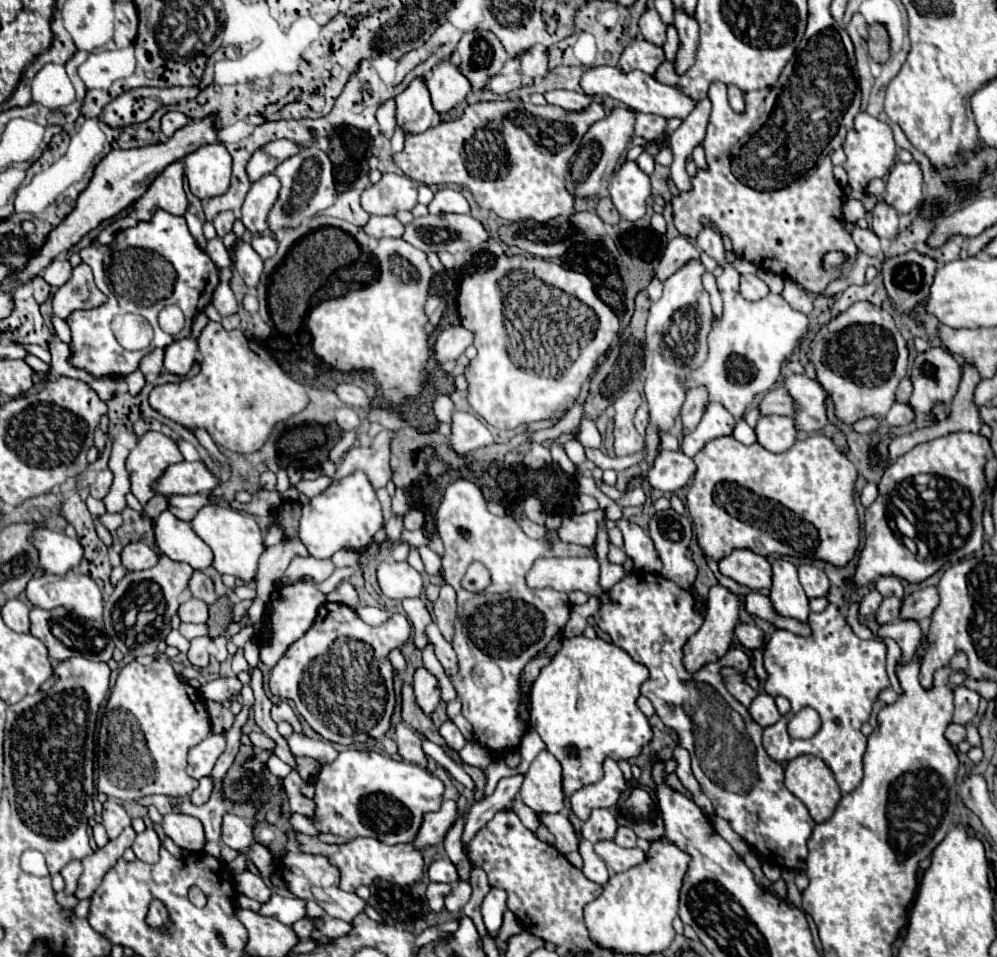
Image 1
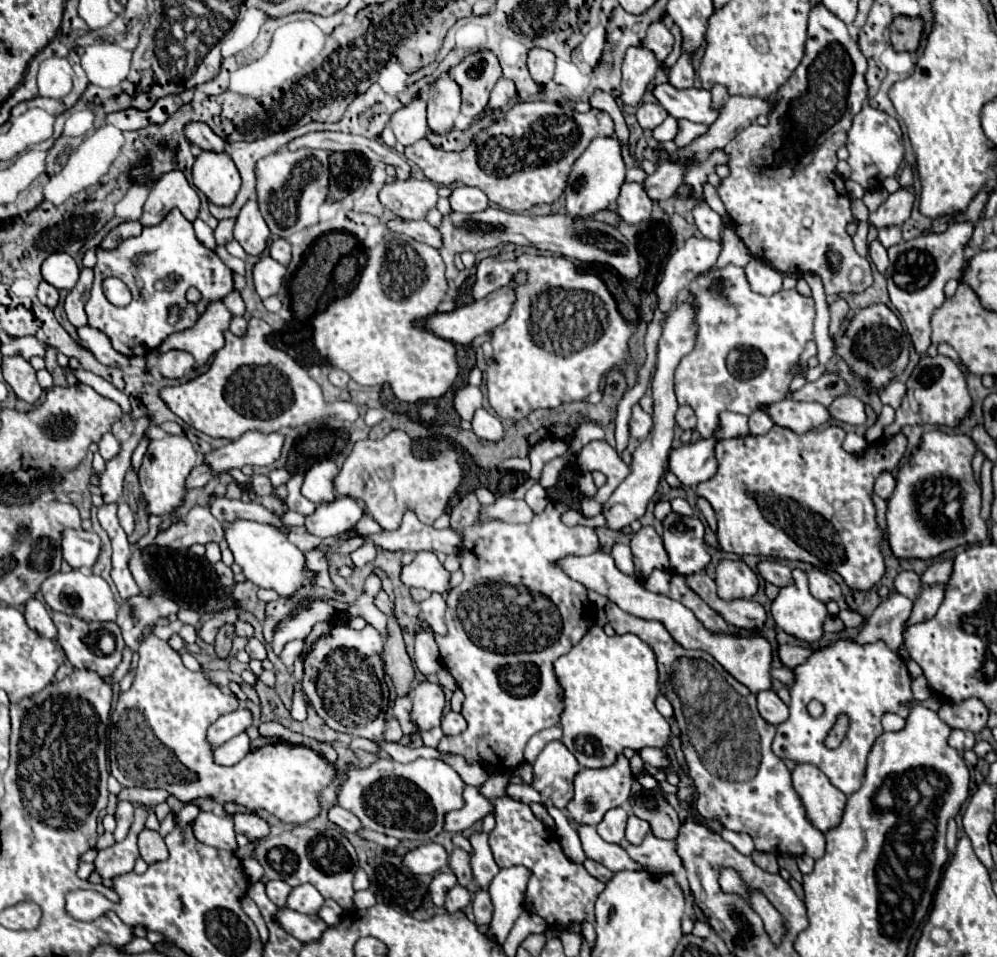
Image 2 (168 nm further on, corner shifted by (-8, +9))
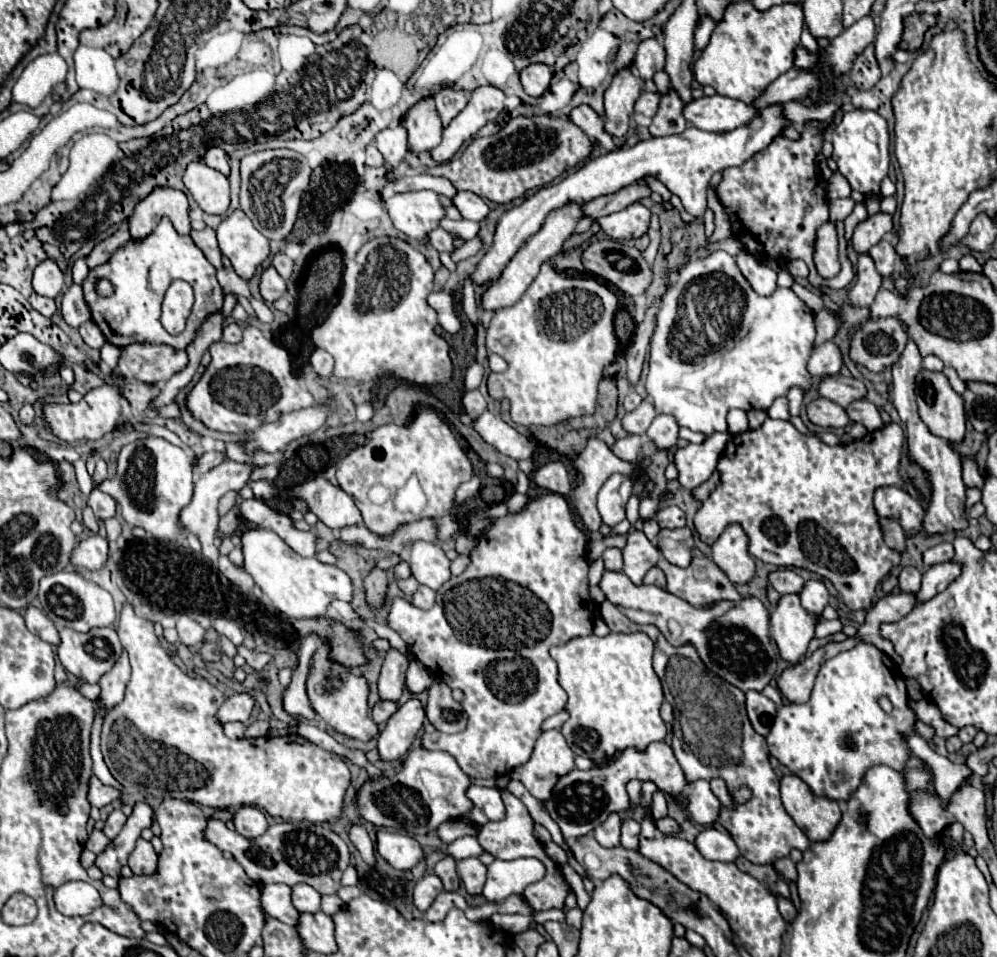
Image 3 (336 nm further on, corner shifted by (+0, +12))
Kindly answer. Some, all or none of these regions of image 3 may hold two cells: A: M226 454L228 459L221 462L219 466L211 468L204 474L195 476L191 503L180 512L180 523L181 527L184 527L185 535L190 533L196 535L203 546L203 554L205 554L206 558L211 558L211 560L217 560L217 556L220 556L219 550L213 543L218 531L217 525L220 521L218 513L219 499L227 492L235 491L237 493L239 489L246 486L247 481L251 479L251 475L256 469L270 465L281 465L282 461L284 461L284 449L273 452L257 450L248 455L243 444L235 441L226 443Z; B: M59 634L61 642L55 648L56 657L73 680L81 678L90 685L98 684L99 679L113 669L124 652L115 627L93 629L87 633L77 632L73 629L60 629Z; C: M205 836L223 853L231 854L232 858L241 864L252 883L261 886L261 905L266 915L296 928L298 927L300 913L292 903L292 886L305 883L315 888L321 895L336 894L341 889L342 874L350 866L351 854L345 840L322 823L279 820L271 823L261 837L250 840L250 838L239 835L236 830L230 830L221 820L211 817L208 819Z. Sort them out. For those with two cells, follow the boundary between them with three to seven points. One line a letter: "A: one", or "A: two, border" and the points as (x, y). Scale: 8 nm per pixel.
A: two, border (250, 455), (248, 462), (228, 459)
B: one
C: two, border (261, 886), (265, 883), (281, 882), (291, 887)

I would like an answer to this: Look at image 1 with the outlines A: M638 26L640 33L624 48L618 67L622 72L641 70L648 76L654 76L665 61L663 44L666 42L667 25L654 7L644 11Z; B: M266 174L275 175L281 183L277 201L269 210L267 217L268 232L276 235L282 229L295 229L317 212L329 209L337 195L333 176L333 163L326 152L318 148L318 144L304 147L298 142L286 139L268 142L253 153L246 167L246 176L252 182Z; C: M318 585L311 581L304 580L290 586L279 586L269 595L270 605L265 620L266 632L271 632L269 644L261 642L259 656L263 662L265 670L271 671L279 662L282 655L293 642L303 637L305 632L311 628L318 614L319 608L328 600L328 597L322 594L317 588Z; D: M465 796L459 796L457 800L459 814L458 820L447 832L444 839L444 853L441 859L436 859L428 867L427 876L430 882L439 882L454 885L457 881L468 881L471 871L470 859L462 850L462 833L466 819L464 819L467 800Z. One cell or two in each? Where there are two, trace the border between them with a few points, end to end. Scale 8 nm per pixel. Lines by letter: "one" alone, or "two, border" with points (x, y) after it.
A: two, border (640, 32), (647, 41), (662, 47)
B: two, border (304, 147), (299, 153), (286, 158), (272, 173)
C: one
D: two, border (444, 856), (454, 865), (459, 880)

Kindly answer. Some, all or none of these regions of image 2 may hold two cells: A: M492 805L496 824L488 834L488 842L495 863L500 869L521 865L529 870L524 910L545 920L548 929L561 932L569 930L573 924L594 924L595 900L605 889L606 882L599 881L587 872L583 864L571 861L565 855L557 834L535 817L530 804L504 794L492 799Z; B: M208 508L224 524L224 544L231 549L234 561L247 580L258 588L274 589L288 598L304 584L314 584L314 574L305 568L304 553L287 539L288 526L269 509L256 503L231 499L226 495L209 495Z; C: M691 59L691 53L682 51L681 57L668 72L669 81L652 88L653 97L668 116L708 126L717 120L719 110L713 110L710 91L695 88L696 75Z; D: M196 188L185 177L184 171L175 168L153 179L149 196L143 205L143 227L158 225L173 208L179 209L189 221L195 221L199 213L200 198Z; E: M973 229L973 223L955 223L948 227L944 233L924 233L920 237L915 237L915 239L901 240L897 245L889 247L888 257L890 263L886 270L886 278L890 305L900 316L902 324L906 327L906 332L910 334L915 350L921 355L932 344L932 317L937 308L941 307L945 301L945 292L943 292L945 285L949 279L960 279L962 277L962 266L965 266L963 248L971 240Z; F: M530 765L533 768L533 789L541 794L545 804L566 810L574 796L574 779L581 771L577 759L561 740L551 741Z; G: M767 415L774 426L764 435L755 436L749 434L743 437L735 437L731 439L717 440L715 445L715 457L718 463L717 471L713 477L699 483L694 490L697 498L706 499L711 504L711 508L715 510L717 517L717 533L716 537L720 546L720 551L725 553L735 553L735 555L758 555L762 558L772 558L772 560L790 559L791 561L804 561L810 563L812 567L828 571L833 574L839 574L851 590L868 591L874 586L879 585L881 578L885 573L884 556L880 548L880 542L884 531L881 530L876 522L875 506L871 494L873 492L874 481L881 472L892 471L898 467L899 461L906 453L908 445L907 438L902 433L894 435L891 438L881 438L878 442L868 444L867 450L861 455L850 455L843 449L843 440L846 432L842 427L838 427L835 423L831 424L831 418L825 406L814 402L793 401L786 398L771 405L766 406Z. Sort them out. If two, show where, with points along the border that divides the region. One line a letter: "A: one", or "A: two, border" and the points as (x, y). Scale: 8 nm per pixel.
A: one
B: two, border (225, 525), (234, 518), (244, 517), (275, 524), (286, 534)
C: two, border (668, 82), (679, 88), (694, 86)
D: one
E: one
F: one
G: two, border (829, 423), (800, 434), (784, 426), (774, 425)

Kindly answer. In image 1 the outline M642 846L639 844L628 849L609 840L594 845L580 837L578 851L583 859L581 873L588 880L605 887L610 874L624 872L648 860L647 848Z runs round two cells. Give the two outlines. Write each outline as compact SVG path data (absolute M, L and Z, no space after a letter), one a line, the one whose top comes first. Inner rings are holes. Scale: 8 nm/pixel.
M580 837L578 851L583 859L583 867L580 869L581 873L585 875L588 880L592 880L592 882L605 887L610 874L605 862L595 853L594 844Z
M599 841L594 845L597 855L605 862L609 874L624 872L648 860L647 848L639 844L633 848L617 846L614 841Z

